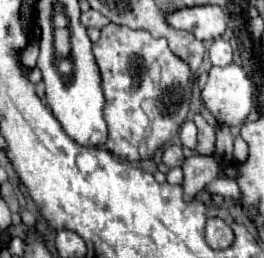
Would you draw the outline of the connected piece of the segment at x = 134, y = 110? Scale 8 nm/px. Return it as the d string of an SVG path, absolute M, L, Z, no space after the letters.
M117 24L101 28L101 38L93 44L93 54L107 98L107 150L129 162L151 158L159 146L167 144L179 132L189 116L193 86L189 82L189 66L169 50L163 38L153 38L145 30L131 30Z

